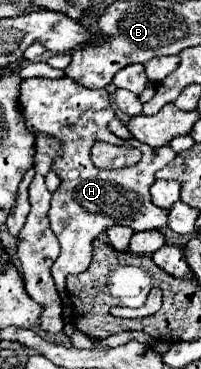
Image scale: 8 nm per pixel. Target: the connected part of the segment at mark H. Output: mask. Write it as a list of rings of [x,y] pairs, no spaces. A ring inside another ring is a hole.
[[[26,78],[20,88],[20,104],[26,118],[26,128],[32,134],[46,134],[60,142],[60,156],[52,162],[52,172],[60,176],[60,186],[52,194],[52,206],[48,210],[50,228],[60,240],[62,252],[56,258],[50,274],[56,282],[60,296],[66,294],[66,276],[80,274],[90,266],[92,240],[114,224],[126,224],[136,232],[162,230],[166,226],[168,212],[158,208],[150,200],[150,186],[154,174],[176,158],[172,146],[150,148],[138,140],[122,140],[108,130],[108,122],[114,118],[110,96],[104,88],[90,90],[72,78]],[[94,142],[110,142],[116,146],[134,146],[142,152],[142,160],[132,168],[100,170],[90,160],[90,148]]]

